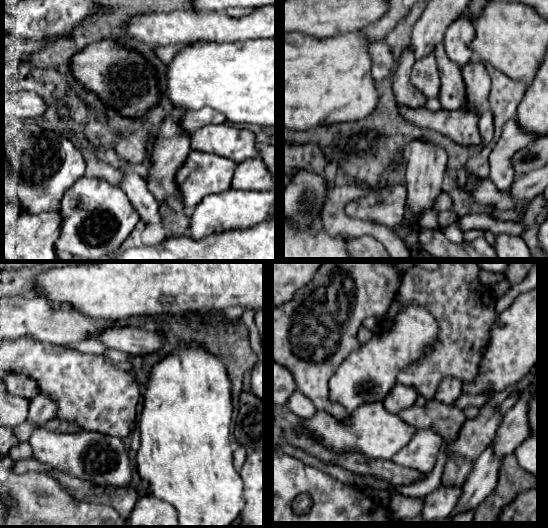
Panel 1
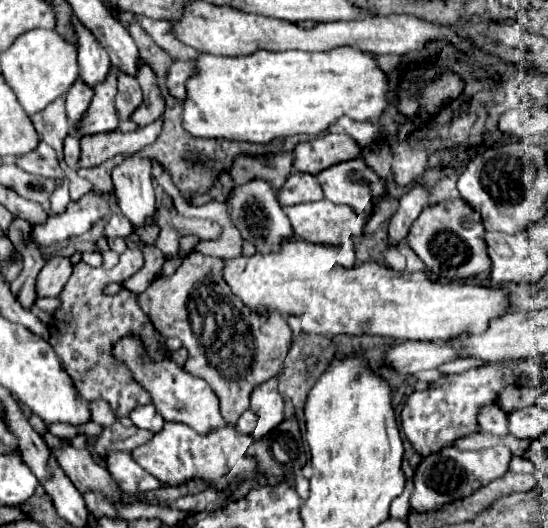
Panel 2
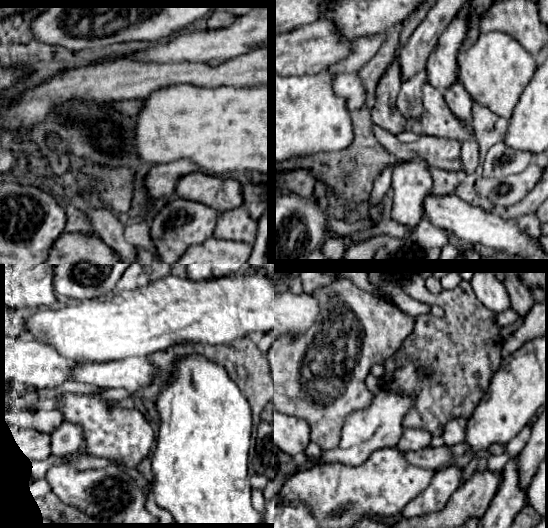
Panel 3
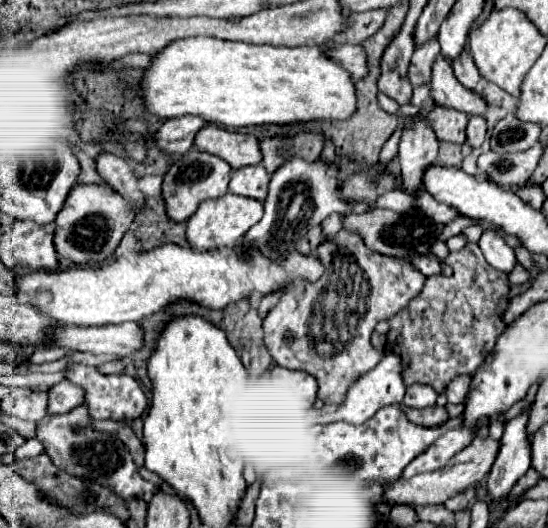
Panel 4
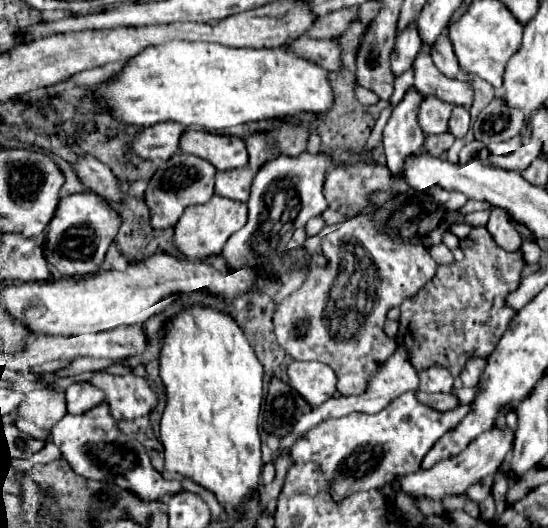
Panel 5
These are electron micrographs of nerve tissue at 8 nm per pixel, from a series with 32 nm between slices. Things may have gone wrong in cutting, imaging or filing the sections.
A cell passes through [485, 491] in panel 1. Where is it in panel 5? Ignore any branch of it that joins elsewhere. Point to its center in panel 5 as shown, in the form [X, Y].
[532, 442]

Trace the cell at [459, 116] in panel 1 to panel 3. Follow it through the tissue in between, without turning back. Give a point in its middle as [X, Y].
[437, 154]

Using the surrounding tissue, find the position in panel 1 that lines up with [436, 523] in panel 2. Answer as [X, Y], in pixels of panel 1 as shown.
[107, 503]

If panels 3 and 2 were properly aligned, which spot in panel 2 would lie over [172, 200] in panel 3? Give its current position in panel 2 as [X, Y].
[361, 158]

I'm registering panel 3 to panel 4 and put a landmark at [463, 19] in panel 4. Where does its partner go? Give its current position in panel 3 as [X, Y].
[453, 44]

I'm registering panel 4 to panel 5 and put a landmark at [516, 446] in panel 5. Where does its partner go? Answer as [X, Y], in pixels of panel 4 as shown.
[497, 463]

